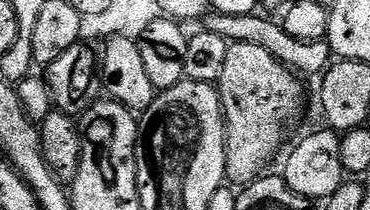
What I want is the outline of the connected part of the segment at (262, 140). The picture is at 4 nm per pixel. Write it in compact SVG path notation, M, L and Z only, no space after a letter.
M230 43L228 58L224 61L224 73L220 73L216 86L222 102L222 115L226 118L226 177L231 184L249 185L269 168L266 166L282 147L286 126L301 113L306 103L306 91L301 82L303 80L280 65L280 61L276 61L268 49L260 49L260 45Z

